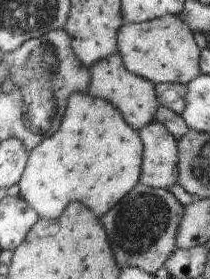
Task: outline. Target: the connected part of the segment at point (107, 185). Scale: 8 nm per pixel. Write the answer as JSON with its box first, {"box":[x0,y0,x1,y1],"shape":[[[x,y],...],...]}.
{"box":[20,93,141,220],"shape":[[[73,93],[68,100],[59,130],[53,139],[45,139],[28,155],[27,169],[20,179],[20,199],[33,207],[37,216],[45,220],[55,220],[73,202],[93,207],[97,217],[108,214],[141,179],[141,139],[123,120],[120,111],[107,100],[88,94]]]}

